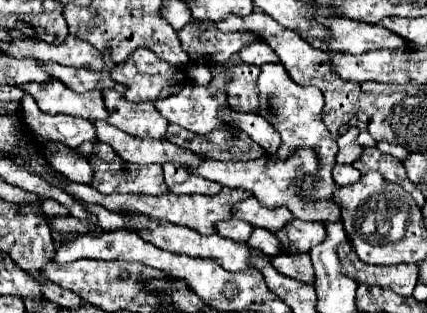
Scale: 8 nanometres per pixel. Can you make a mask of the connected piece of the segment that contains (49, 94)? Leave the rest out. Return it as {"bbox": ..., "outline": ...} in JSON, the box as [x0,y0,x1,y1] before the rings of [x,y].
{"bbox":[23,79,107,119],"outline":[[[49,79],[45,83],[27,83],[23,89],[37,101],[43,113],[63,113],[83,119],[107,119],[107,107],[103,103],[101,91],[75,93],[69,87],[63,87],[63,83],[57,79]]]}

